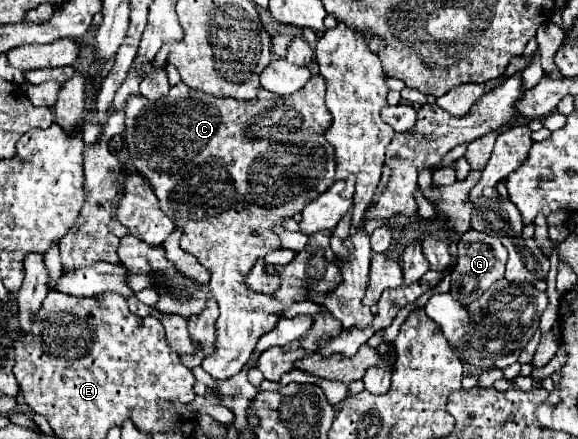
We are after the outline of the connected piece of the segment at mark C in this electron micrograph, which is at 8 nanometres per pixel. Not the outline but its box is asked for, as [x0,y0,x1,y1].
[125,75,335,379]

